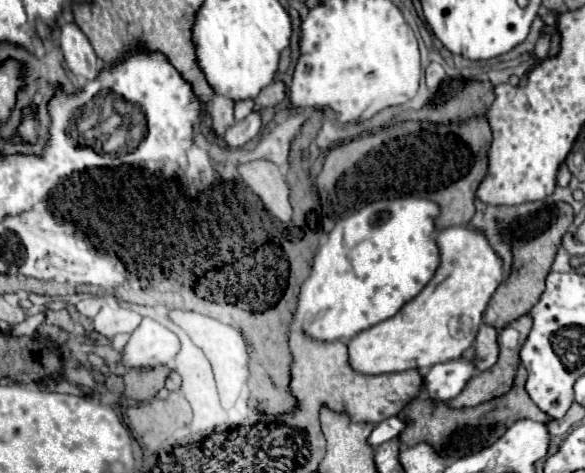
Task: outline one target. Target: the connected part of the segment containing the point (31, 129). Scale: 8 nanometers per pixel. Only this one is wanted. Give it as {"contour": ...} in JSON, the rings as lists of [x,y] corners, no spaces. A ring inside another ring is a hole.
{"contour":[[[27,108],[23,112],[23,124],[19,126],[19,134],[23,136],[23,140],[27,142],[33,142],[35,136],[37,136],[37,124],[33,120],[33,108]]]}

